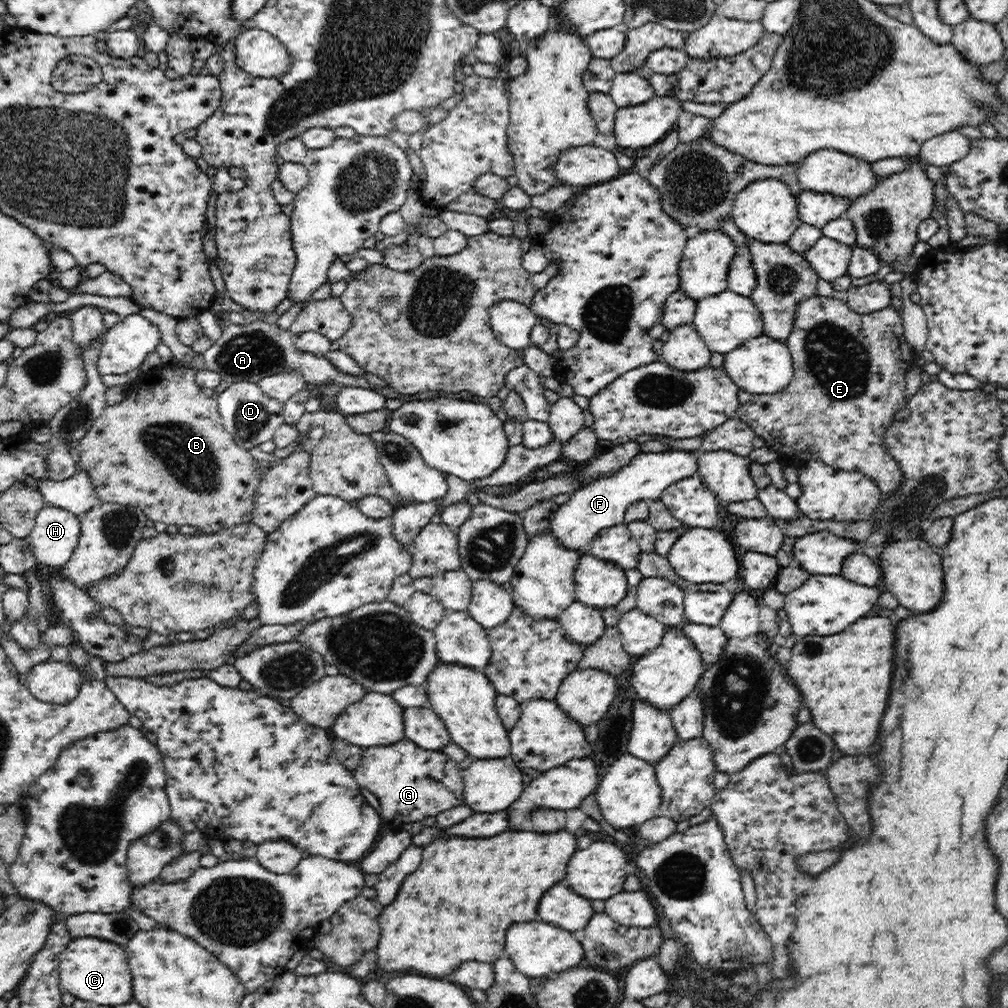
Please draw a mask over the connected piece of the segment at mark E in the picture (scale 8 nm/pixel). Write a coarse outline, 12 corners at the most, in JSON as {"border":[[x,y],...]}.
{"border":[[800,302],[794,380],[736,411],[784,467],[900,486],[903,310]]}

